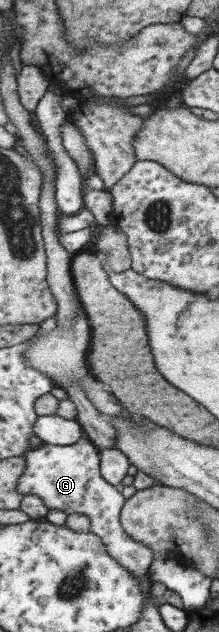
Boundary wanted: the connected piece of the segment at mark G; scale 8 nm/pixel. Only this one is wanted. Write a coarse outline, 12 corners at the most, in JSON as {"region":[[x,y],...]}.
{"region":[[44,444],[18,482],[48,509],[86,513],[92,533],[148,593],[151,546],[119,513],[126,497],[103,478],[100,449]]}

